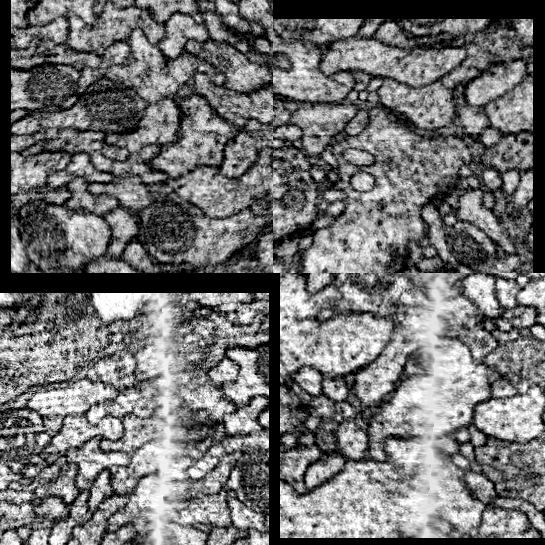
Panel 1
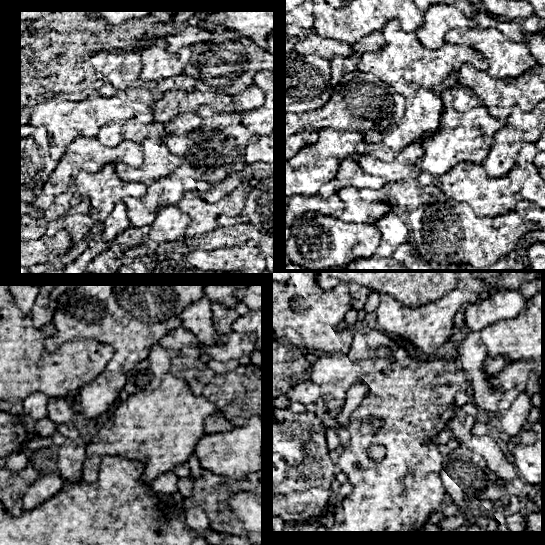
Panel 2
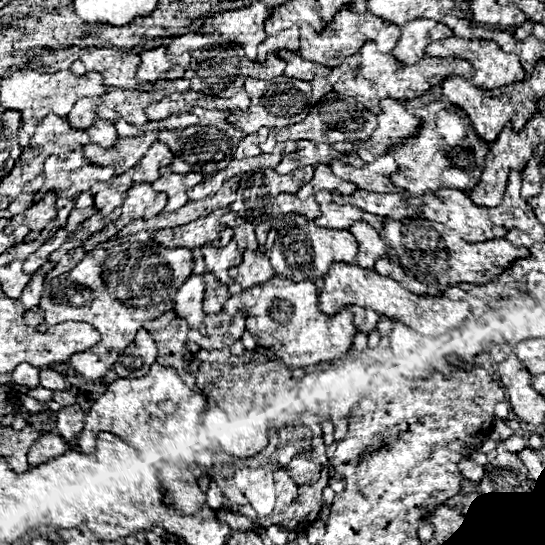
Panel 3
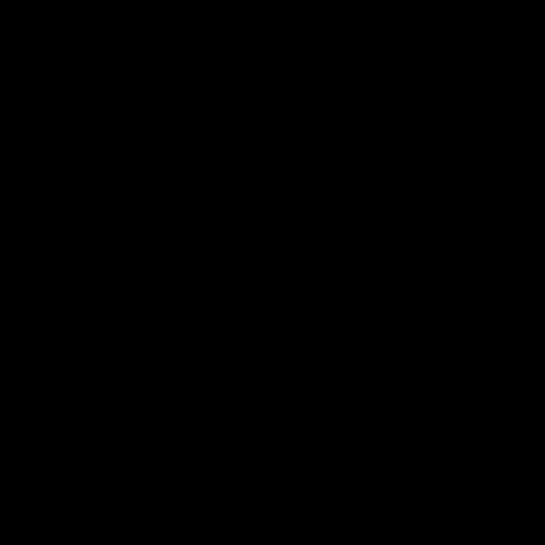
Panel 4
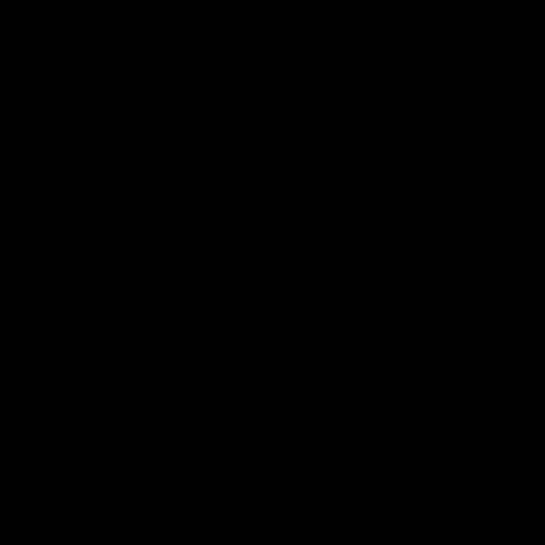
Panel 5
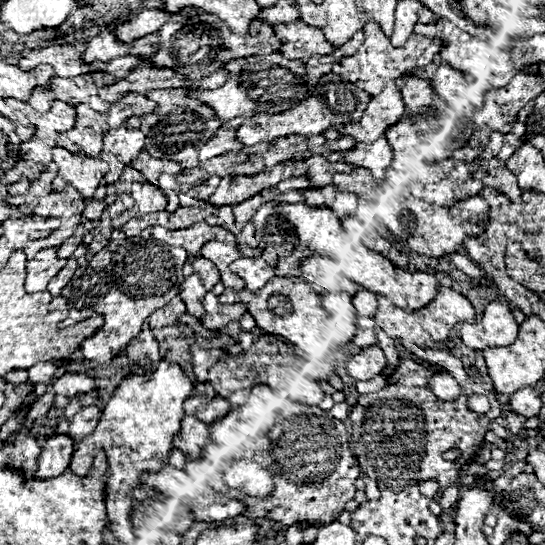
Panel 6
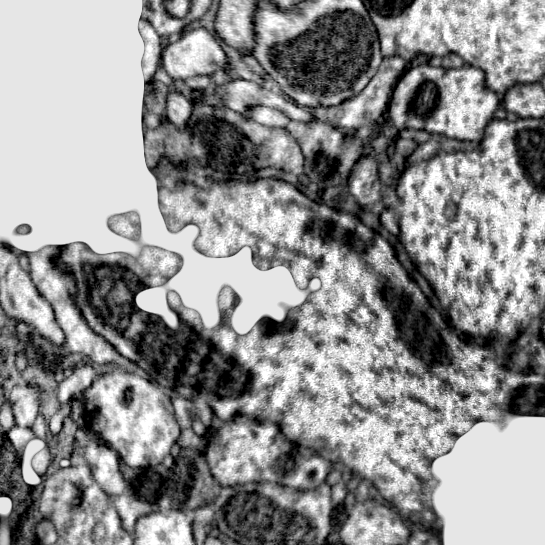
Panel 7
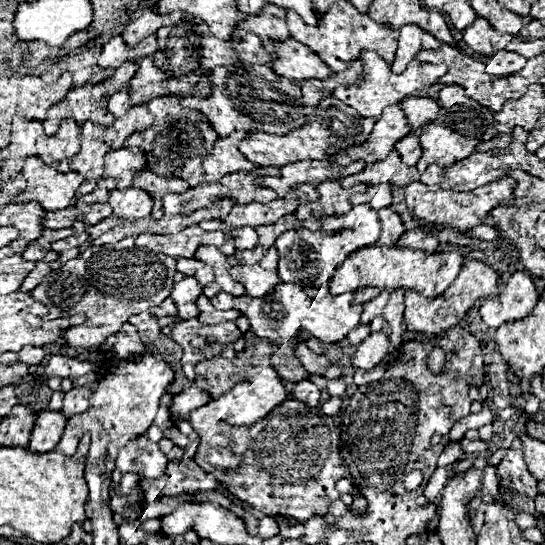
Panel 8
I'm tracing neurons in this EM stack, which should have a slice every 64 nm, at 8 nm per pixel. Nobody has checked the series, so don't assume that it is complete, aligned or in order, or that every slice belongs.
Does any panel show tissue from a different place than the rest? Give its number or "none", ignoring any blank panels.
7

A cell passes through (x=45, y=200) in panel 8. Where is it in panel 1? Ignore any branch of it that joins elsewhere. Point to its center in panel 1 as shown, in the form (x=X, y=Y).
(x=90, y=458)

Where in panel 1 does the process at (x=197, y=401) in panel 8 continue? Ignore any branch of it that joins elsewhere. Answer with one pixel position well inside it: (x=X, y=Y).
(x=501, y=388)

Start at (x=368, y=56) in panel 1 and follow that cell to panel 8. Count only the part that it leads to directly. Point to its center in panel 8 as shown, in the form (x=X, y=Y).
(x=365, y=267)

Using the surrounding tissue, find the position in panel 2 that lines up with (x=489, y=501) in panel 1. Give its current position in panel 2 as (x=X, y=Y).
(x=207, y=542)

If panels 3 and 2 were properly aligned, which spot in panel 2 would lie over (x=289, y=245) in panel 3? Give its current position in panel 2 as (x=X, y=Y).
(x=305, y=238)

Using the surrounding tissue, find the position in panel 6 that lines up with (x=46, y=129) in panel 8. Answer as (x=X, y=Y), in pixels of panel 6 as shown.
(x=31, y=106)

